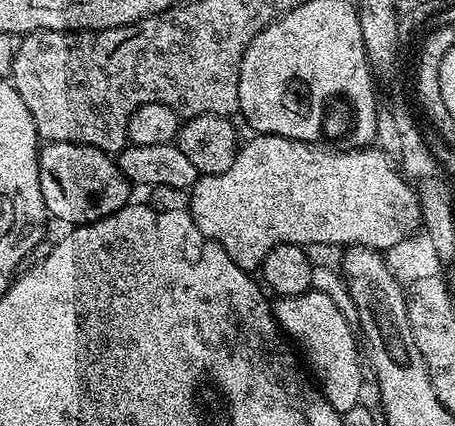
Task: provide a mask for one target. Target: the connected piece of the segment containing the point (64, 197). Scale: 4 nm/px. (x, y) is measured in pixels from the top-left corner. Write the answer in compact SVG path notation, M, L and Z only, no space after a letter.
M49 142L41 149L40 183L44 210L72 226L96 222L118 212L129 205L133 190L120 167L104 151L69 142Z

